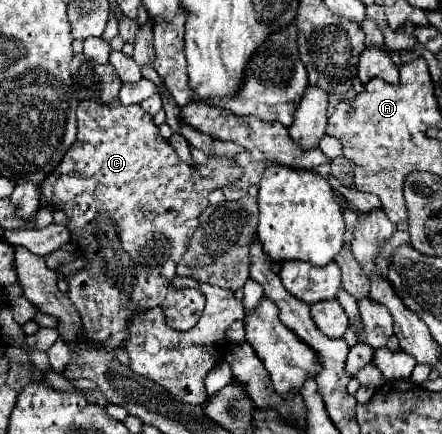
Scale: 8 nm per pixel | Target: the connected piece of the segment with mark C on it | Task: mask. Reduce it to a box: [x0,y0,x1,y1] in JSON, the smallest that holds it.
[42,99,242,353]

